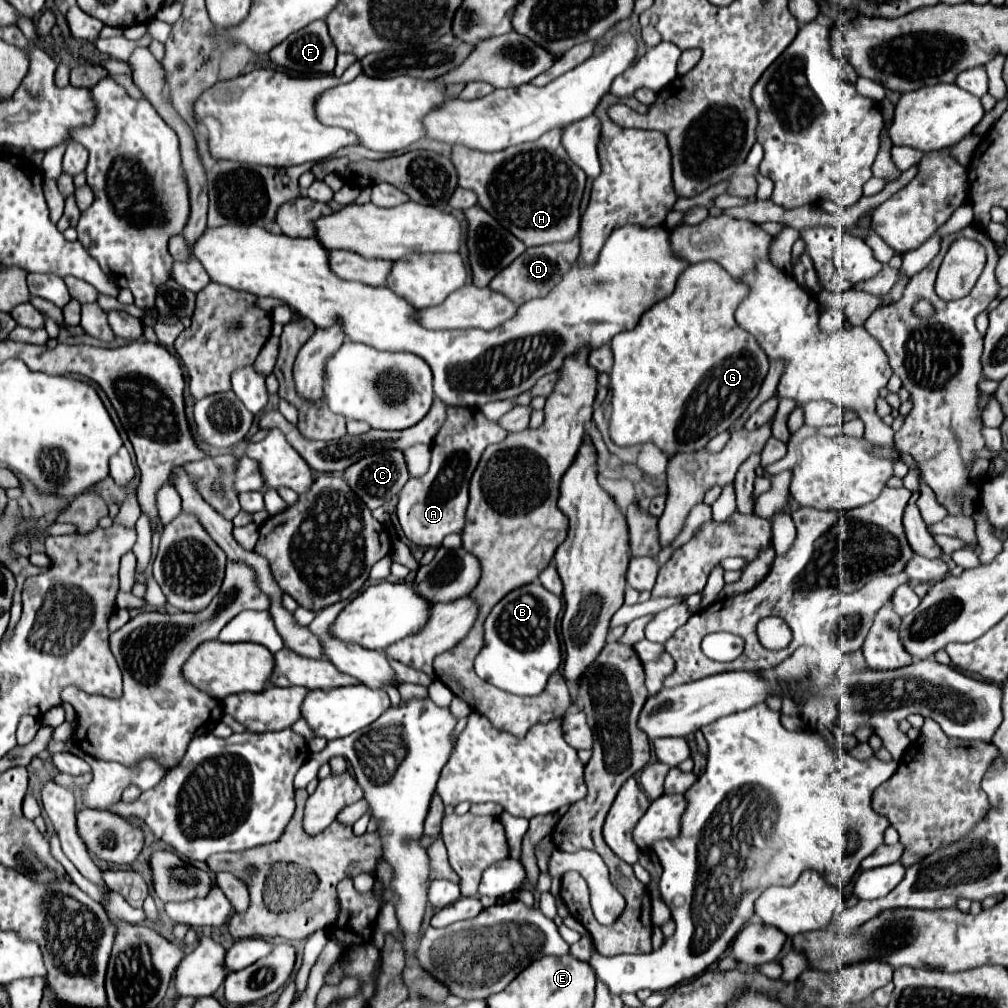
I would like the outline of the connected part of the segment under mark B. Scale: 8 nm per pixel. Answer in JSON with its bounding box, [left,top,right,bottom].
[475,579,561,695]

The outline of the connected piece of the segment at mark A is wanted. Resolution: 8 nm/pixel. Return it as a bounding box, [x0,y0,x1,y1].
[397,407,507,547]

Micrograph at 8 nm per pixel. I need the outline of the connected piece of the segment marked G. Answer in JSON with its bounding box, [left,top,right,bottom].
[609,263,769,457]

